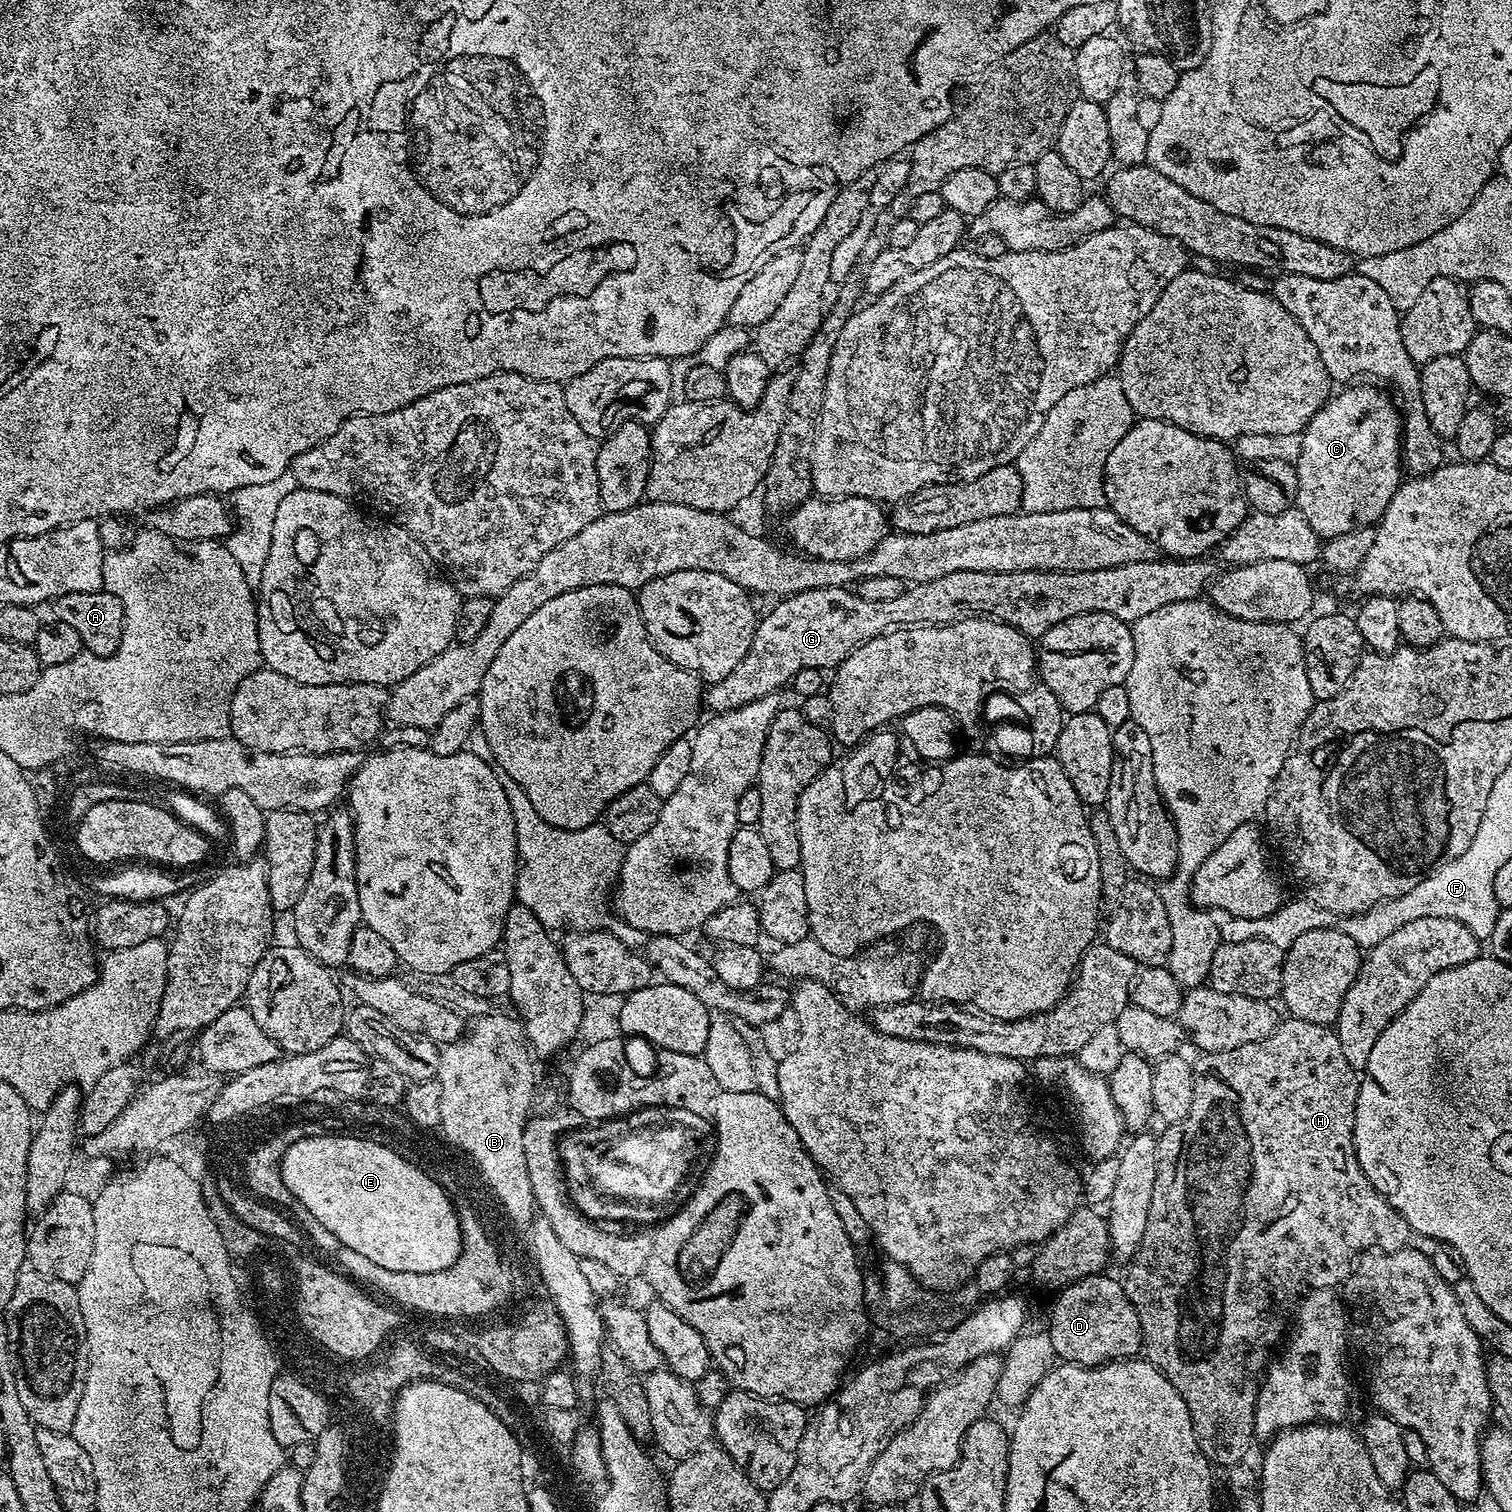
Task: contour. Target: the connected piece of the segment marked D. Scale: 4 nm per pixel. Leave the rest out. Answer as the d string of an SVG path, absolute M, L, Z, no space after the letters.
M1093 1274L1059 1289L1057 1296L1060 1297L1052 1308L1052 1317L1048 1320L1046 1331L1050 1342L1054 1342L1057 1357L1063 1363L1080 1364L1083 1368L1096 1368L1099 1364L1110 1364L1114 1360L1135 1357L1141 1351L1142 1337L1136 1307L1130 1302L1119 1279L1111 1280L1108 1274Z

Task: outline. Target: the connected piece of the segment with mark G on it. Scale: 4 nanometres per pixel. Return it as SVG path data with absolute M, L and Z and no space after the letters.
M1149 558L1142 562L1130 562L1126 566L1081 572L958 570L954 574L934 578L934 582L909 584L902 594L898 594L898 598L886 598L882 602L863 600L861 596L856 595L855 591L847 587L802 590L793 596L777 599L773 603L776 605L765 616L763 613L759 617L754 638L750 642L750 650L746 650L746 658L742 658L742 662L738 662L738 666L734 666L734 670L726 674L726 678L722 678L722 682L711 685L707 689L706 708L712 714L738 710L738 706L746 706L763 696L779 693L779 688L783 684L785 687L794 678L794 674L798 674L798 670L803 668L835 670L858 646L870 642L870 638L878 638L883 632L891 632L894 628L951 624L961 614L967 614L997 620L1002 624L1008 624L1023 636L1039 638L1046 634L1046 630L1050 630L1050 626L1058 626L1058 622L1066 618L1074 618L1078 614L1101 612L1114 614L1114 618L1131 622L1150 614L1150 610L1159 610L1161 606L1170 606L1174 602L1199 600L1218 575L1218 568L1210 564L1210 560L1206 558L1159 559Z

